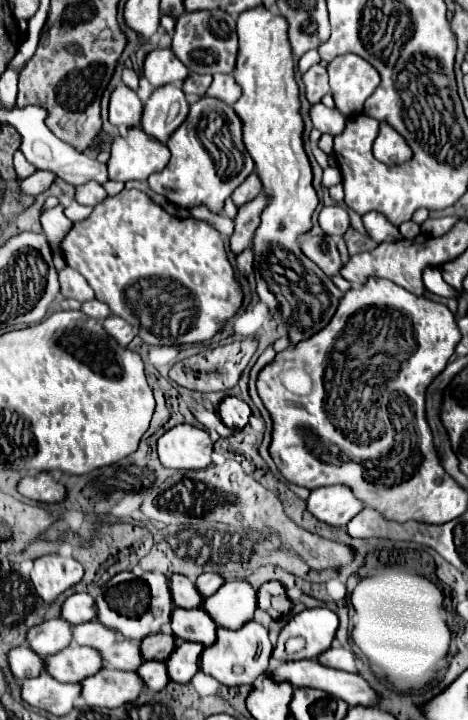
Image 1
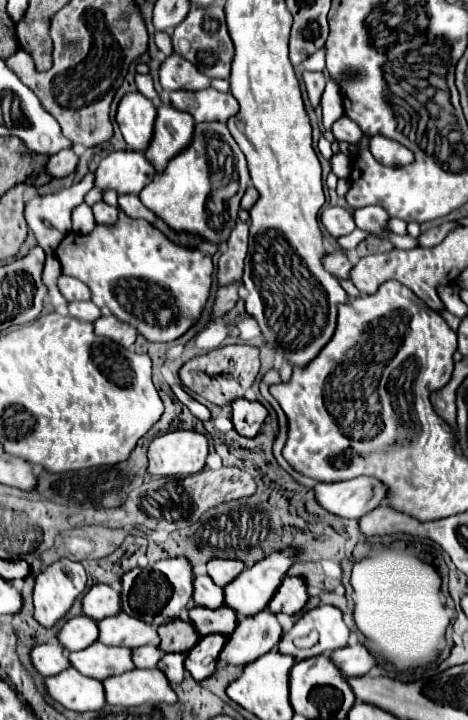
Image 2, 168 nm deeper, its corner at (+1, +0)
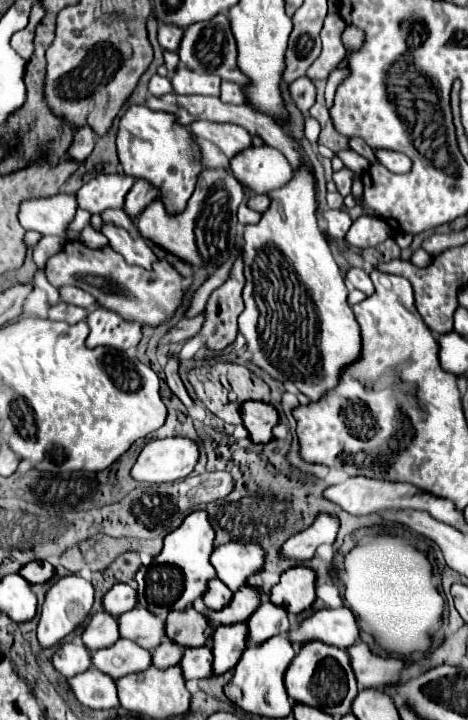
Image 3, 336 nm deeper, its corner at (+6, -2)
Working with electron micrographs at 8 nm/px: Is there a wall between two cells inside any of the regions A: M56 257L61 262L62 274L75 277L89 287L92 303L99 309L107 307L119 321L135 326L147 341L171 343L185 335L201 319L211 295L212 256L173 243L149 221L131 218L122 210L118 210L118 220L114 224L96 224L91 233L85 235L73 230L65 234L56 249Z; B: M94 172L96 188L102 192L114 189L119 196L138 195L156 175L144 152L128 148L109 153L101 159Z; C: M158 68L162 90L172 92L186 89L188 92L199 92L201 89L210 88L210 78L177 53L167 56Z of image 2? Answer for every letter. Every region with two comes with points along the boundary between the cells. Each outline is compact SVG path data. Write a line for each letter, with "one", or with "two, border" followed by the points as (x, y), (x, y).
A: one
B: one
C: one

